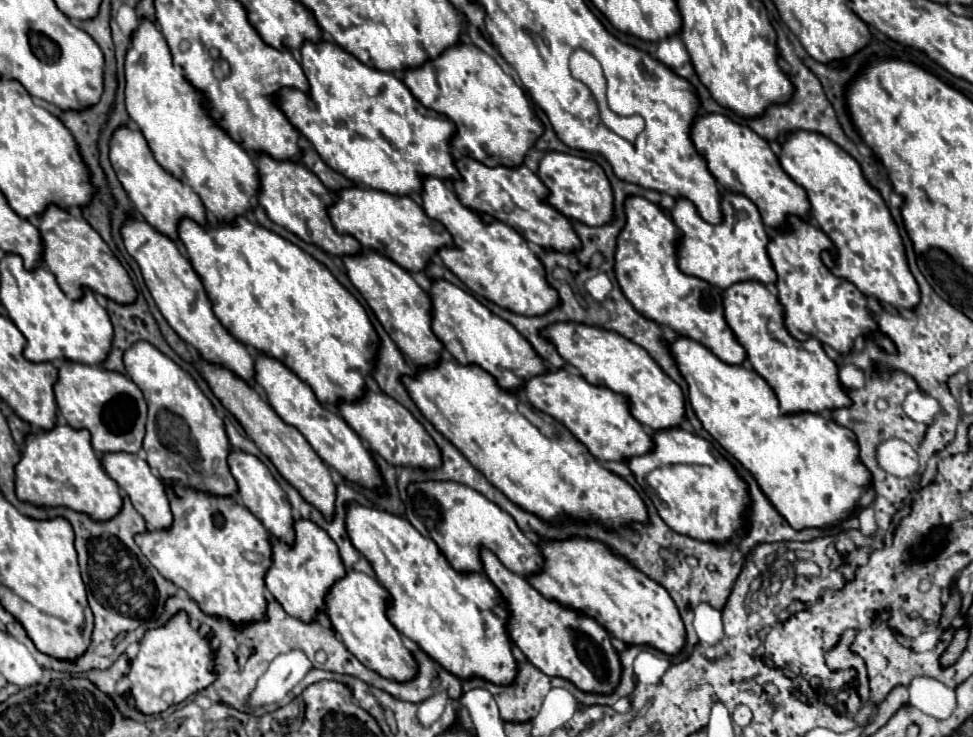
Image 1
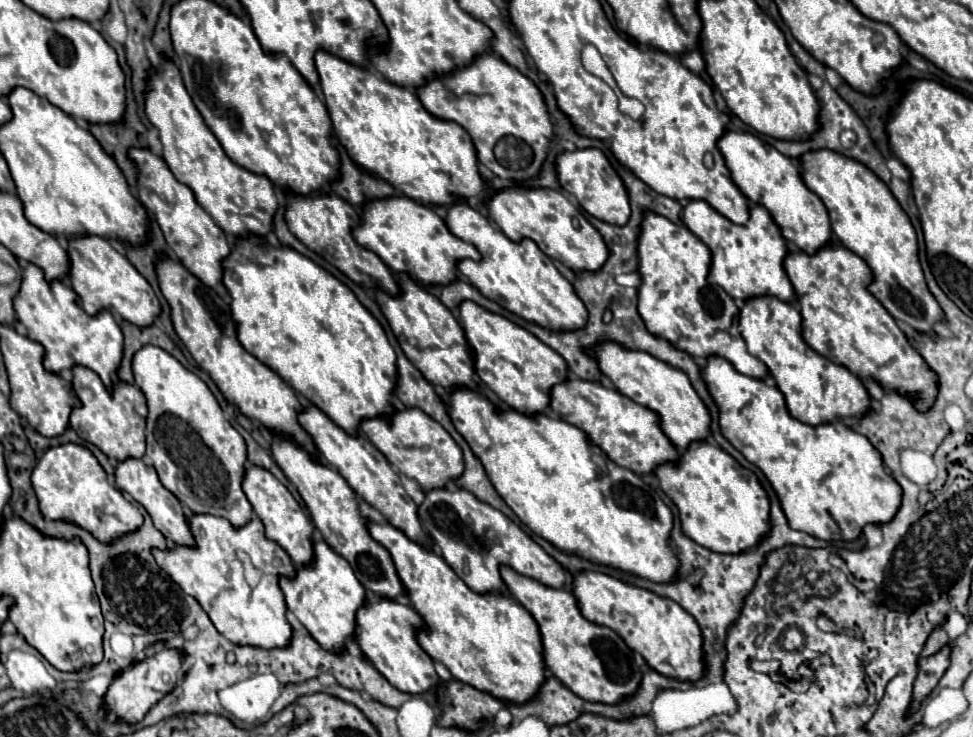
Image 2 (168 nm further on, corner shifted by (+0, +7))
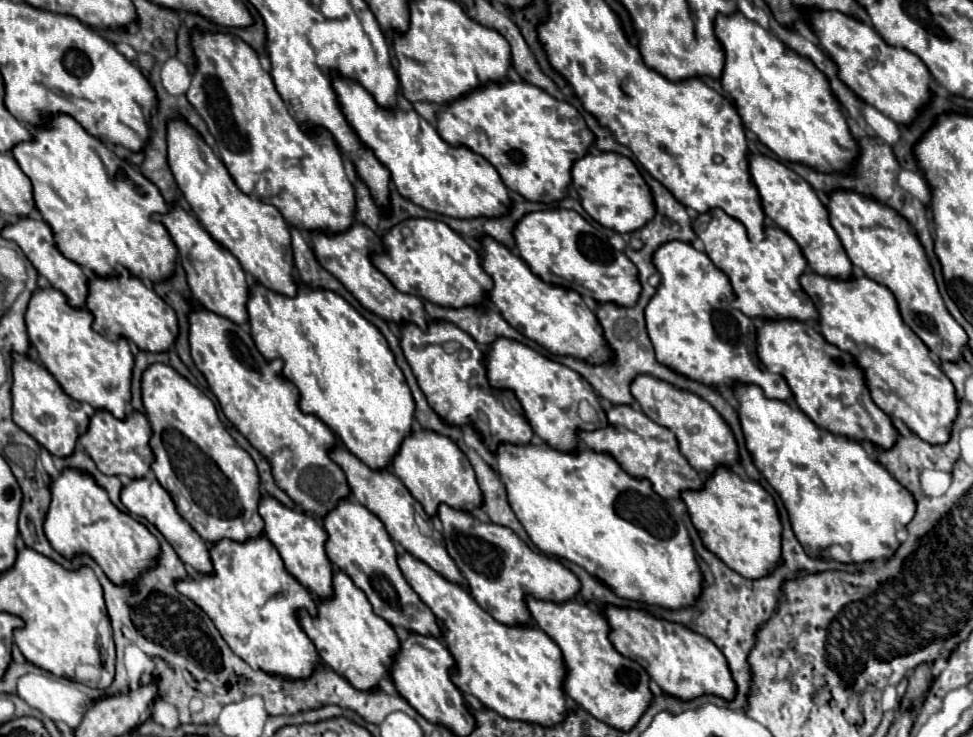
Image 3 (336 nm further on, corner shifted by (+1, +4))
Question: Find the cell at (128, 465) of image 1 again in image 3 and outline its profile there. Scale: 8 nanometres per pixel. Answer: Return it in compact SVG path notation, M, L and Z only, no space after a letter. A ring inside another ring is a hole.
M147 475L147 477L141 477L141 479L131 479L129 483L123 485L121 489L121 501L123 505L139 515L139 517L145 517L149 523L153 523L161 533L163 537L173 545L173 549L177 551L177 555L181 557L181 561L189 567L193 567L193 571L197 573L213 573L213 565L211 565L211 559L209 559L209 549L205 545L205 541L195 533L195 529L175 511L175 505L169 497L169 493L157 483L157 479L153 475Z

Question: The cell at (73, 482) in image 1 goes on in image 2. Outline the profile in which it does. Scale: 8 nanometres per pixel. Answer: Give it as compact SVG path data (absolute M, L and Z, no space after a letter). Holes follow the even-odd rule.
M64 444L46 450L32 472L32 486L40 502L40 512L46 520L64 520L86 528L86 532L104 544L118 540L118 536L126 536L126 532L134 532L134 528L142 524L140 510L108 482L104 468L84 446Z

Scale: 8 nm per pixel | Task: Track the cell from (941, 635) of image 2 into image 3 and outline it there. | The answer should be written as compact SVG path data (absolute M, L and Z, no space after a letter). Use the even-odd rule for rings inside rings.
M921 663L917 669L915 669L915 673L913 673L913 677L909 679L909 687L907 687L907 699L911 699L911 701L923 701L921 697L923 697L923 693L927 691L927 687L929 687L929 679L931 679L931 663Z

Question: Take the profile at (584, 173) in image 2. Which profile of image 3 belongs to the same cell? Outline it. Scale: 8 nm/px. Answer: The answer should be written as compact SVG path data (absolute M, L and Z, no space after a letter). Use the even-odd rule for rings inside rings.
M587 153L577 159L571 169L571 183L579 193L581 205L589 217L607 229L617 233L631 233L643 227L653 217L653 197L651 189L643 181L635 163L617 153Z

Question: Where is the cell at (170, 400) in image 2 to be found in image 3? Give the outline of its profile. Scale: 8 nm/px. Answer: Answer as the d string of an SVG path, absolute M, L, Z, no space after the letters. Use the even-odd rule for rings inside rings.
M153 363L143 371L141 397L153 433L149 439L151 451L155 455L151 471L175 501L181 517L187 519L191 527L209 543L225 537L233 541L245 541L253 535L261 535L261 515L257 515L257 499L261 497L257 467L251 455L243 447L239 447L235 439L225 431L213 401L183 375L179 375L173 367L163 363Z

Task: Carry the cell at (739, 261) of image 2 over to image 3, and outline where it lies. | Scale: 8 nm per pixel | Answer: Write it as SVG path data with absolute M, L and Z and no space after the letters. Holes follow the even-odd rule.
M711 209L693 219L693 231L703 241L705 253L711 261L727 273L733 287L733 307L743 311L749 317L757 319L801 319L815 321L817 309L801 285L797 283L797 275L807 269L805 257L801 255L795 239L779 227L765 227L765 237L759 243L749 241L745 227L733 217L725 215L721 209Z

